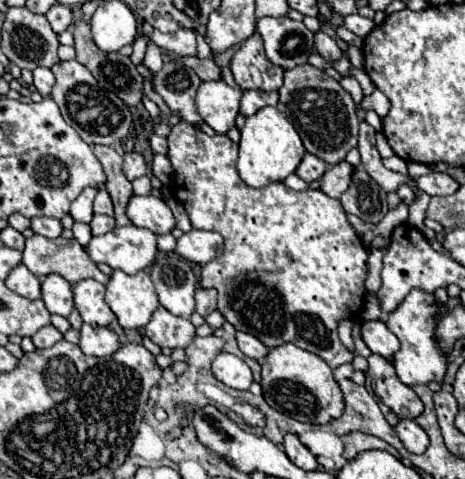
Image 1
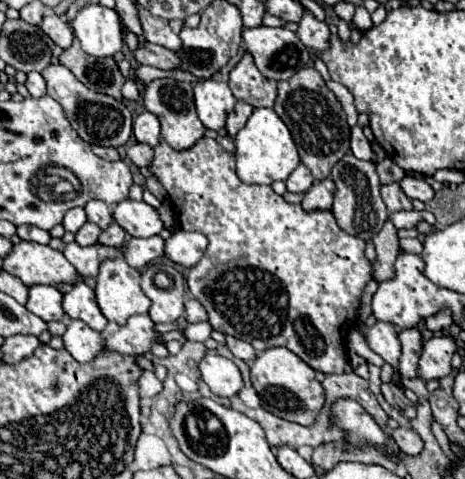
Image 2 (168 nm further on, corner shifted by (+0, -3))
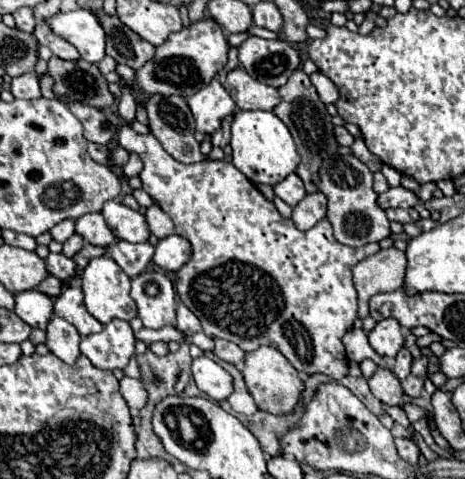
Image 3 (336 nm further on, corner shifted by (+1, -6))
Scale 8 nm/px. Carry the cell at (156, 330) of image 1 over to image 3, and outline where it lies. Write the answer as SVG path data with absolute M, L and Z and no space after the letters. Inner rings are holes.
M113 319L101 333L83 337L81 351L99 369L123 369L135 355L135 331L127 321Z

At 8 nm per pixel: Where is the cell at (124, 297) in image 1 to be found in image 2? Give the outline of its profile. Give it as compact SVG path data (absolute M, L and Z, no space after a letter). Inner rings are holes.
M122 256L100 262L94 294L102 314L110 322L124 324L128 316L148 312L150 300L140 292L140 272L128 268Z

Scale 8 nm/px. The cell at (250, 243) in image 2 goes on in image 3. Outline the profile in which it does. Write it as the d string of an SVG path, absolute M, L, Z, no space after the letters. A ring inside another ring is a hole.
M129 125L119 129L117 141L125 151L141 157L143 171L139 177L143 181L143 189L173 219L175 233L189 239L193 245L191 261L177 271L175 291L199 317L203 333L213 339L221 337L233 341L247 353L267 345L281 351L301 373L323 373L335 381L343 379L347 375L347 361L341 339L357 319L357 291L353 287L351 271L359 261L377 253L379 245L369 243L365 247L347 247L333 237L333 229L327 219L319 221L315 229L297 229L291 219L279 215L273 201L265 199L233 163L211 159L191 165L179 163L151 133L139 135Z

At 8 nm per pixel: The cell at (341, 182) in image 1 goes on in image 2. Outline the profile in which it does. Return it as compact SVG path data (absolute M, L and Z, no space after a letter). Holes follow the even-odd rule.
M330 178L314 182L312 188L304 194L302 200L302 210L312 212L312 210L330 210L332 206L332 196L334 196L334 184Z

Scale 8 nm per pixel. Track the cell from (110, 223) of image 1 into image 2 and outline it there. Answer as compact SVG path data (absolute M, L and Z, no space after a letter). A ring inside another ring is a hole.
M86 222L86 224L76 232L76 242L78 242L80 246L92 246L92 244L96 244L100 232L102 232L102 230L96 228L96 224Z

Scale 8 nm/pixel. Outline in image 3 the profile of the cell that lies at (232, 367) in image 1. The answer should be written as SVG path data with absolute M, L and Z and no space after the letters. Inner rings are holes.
M197 357L193 361L193 379L197 387L207 393L213 401L223 401L233 393L233 377L213 359Z

